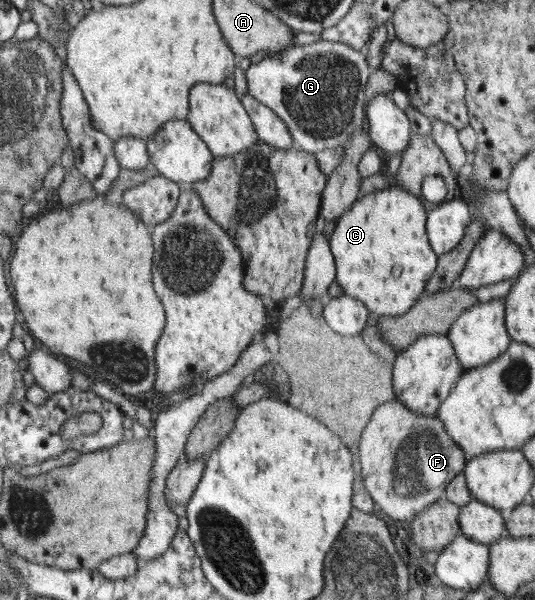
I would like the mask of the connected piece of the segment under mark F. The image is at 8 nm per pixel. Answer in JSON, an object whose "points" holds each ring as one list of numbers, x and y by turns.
{"points":[[397,398,376,408,360,443,363,485,387,516,402,522,404,506,398,500,418,501,420,508,423,494,444,494,445,484,462,473,466,459,437,418,407,410]]}

